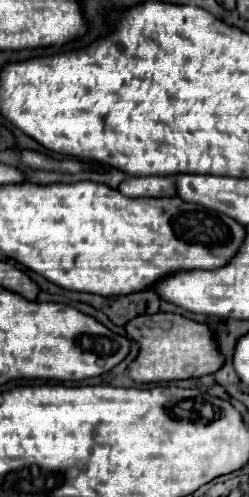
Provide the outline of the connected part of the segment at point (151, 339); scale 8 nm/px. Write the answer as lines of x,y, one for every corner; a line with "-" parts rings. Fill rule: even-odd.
177,313
137,315
125,325
127,335
139,343
139,355
129,365
127,375
137,383
165,383
189,377
203,377
215,373
223,359
213,343
213,333
207,325
189,321

